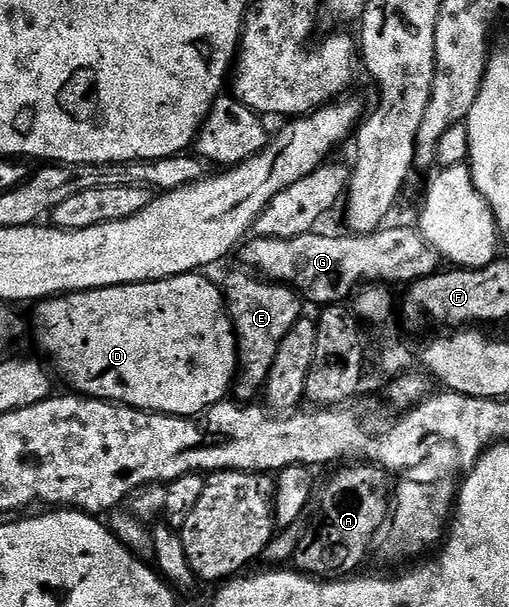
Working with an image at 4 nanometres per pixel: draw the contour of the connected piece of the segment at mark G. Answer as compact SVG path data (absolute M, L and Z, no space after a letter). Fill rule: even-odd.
M385 226L365 236L343 234L344 236L323 236L320 230L298 234L294 238L274 238L273 236L256 236L243 245L244 260L251 271L282 284L295 288L305 301L315 306L342 304L353 299L354 293L365 286L407 286L414 280L421 280L441 271L442 258L426 242L419 227L392 228Z

